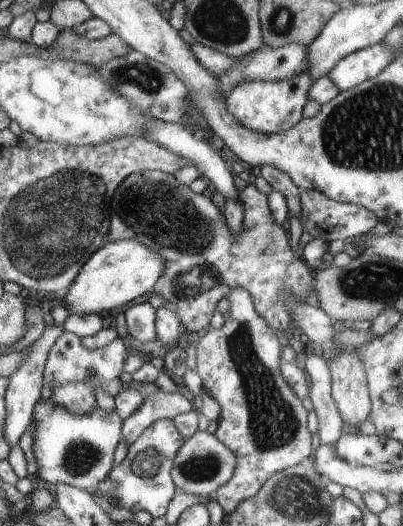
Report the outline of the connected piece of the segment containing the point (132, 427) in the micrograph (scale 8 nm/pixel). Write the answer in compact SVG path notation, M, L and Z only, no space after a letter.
M156 388L153 393L139 404L139 407L127 416L122 423L120 439L129 445L148 425L156 419L172 420L176 415L192 410L191 403L185 398L181 390L163 392Z

